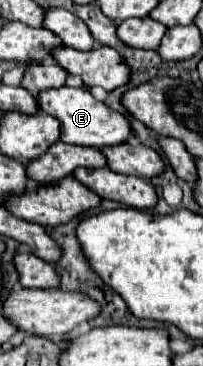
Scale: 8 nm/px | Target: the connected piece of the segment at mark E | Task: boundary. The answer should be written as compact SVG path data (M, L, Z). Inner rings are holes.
M59 87L59 89L45 89L37 95L37 105L43 113L59 119L61 123L61 141L85 147L109 147L117 145L119 141L127 141L131 135L129 123L123 115L115 113L105 103L91 97L91 93L83 87Z

